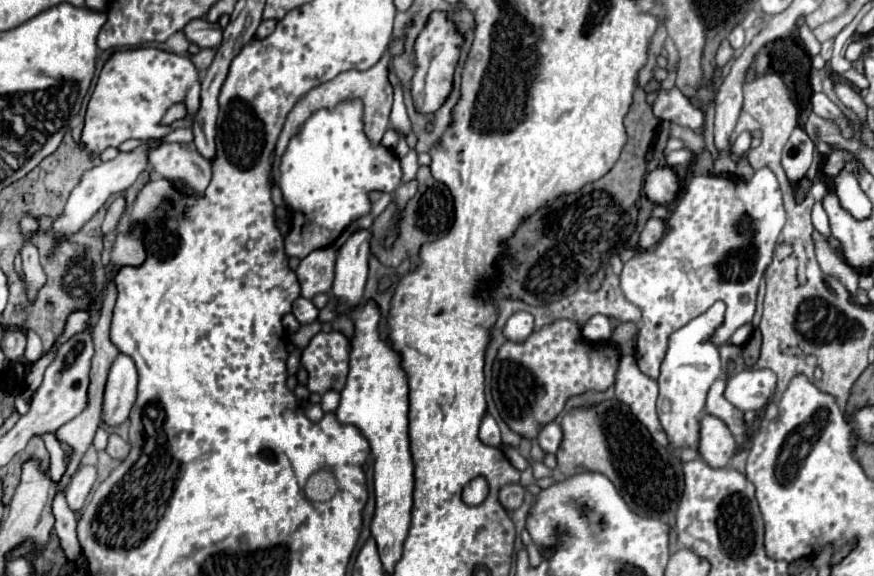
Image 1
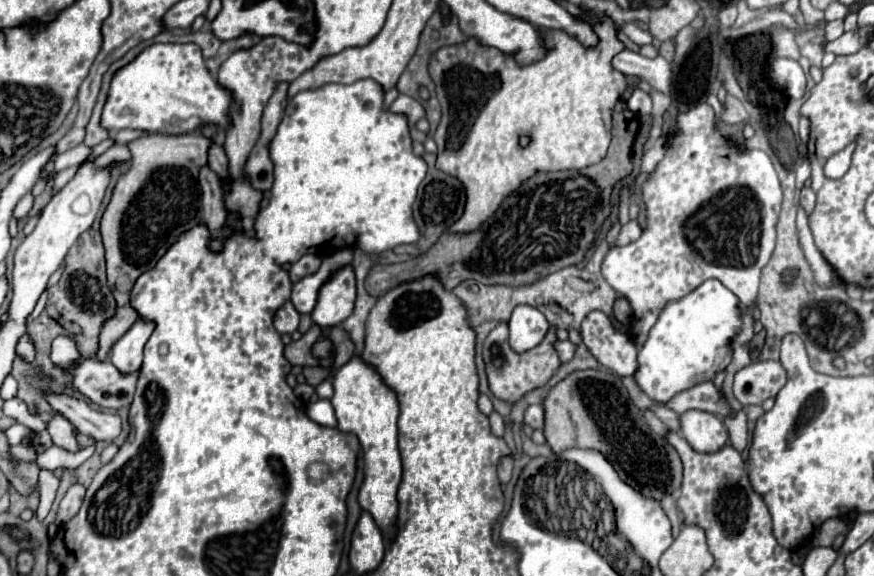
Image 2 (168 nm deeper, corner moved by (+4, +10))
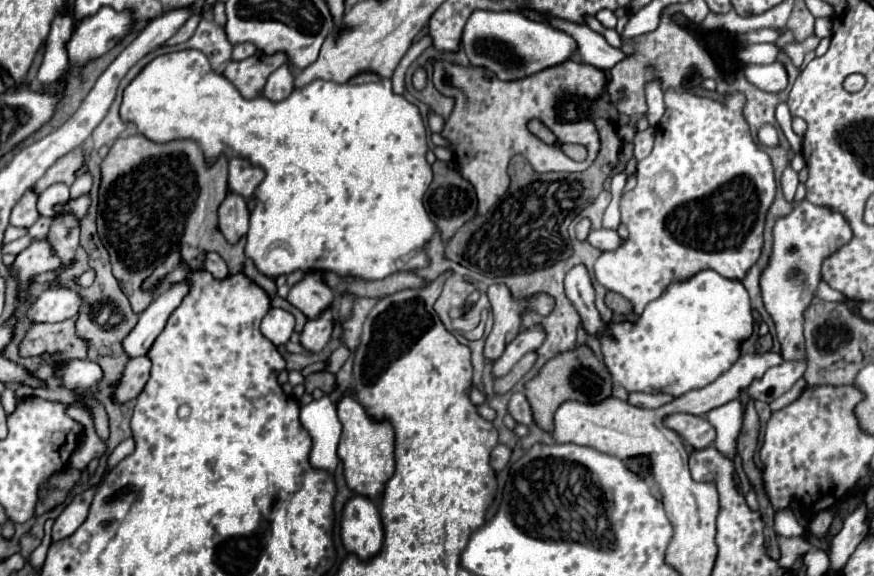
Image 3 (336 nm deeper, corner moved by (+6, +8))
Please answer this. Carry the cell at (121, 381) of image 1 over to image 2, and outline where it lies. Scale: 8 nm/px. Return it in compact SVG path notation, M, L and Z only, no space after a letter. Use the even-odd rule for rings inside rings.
M139 319L135 321L135 325L111 347L111 363L123 373L123 375L129 375L129 373L137 373L139 367L141 367L141 361L143 361L143 345L147 343L149 335L153 333L153 327L151 323Z

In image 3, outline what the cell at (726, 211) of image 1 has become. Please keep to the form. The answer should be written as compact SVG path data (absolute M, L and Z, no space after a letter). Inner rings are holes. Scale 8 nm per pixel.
M667 89L665 91L665 105L667 111L661 117L659 125L655 127L655 145L653 151L641 159L637 163L637 185L635 189L627 191L621 197L621 223L627 227L629 231L629 239L625 241L623 247L615 249L615 251L605 251L599 255L599 259L595 261L595 277L597 281L609 289L615 291L623 297L627 297L633 307L635 307L635 315L641 315L641 311L645 309L645 305L653 299L657 299L657 295L661 295L661 291L665 291L665 287L669 283L673 283L673 279L689 279L689 275L693 275L693 271L701 271L701 267L709 267L713 271L717 271L719 275L725 275L727 279L743 279L745 273L749 271L749 267L759 259L761 247L763 247L763 225L765 225L765 215L767 209L771 207L773 199L775 199L775 175L773 175L773 165L769 155L753 141L749 125L743 117L743 107L745 107L745 95L735 91L735 93L727 93L723 101L715 101L709 97L699 97L693 95L689 91L675 91L675 89Z

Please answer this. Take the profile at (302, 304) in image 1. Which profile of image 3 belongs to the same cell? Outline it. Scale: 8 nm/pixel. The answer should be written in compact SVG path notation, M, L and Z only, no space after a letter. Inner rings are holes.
M307 273L301 283L291 287L287 301L309 319L315 319L335 303L335 293L321 283L321 273Z

